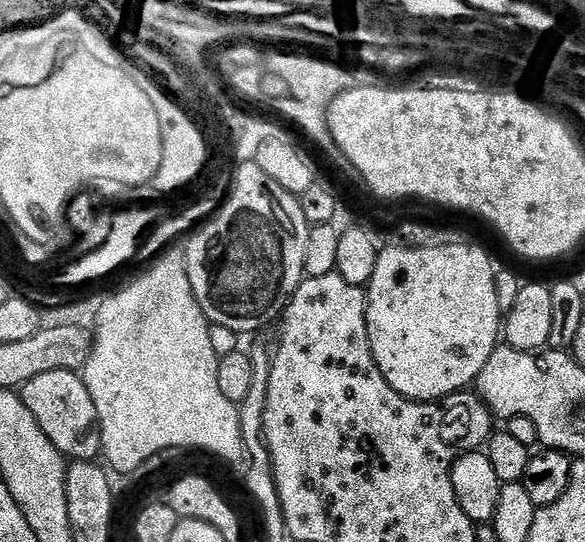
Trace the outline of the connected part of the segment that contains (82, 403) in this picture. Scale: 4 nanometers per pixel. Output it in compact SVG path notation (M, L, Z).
M75 371L44 372L44 376L36 376L36 380L28 380L28 384L21 386L20 393L28 412L36 416L36 424L44 428L44 436L67 459L92 462L102 454L102 429L96 404L92 404L85 381Z

